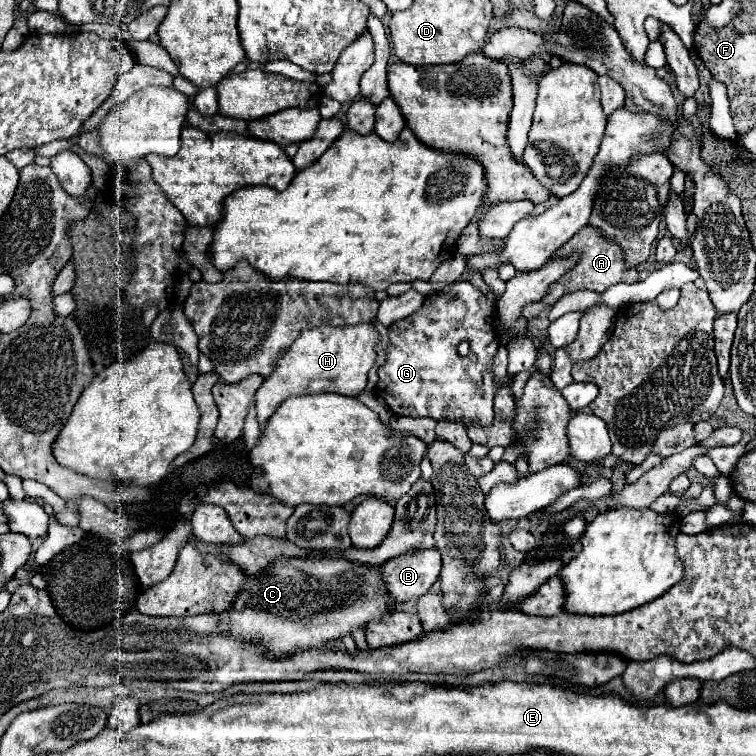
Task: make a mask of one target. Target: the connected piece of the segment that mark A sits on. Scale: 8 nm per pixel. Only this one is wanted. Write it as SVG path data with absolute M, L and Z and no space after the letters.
M591 226L581 228L553 258L563 256L563 254L571 254L571 252L579 252L579 254L581 254L581 260L579 260L567 274L563 274L563 278L559 280L559 284L571 288L571 292L573 292L573 290L605 292L611 284L619 284L619 282L629 282L629 284L633 284L633 282L639 280L635 268L625 268L625 260L623 260L621 248L619 248L615 242L603 238L603 236L599 234L599 230L595 230L595 228L591 228Z

